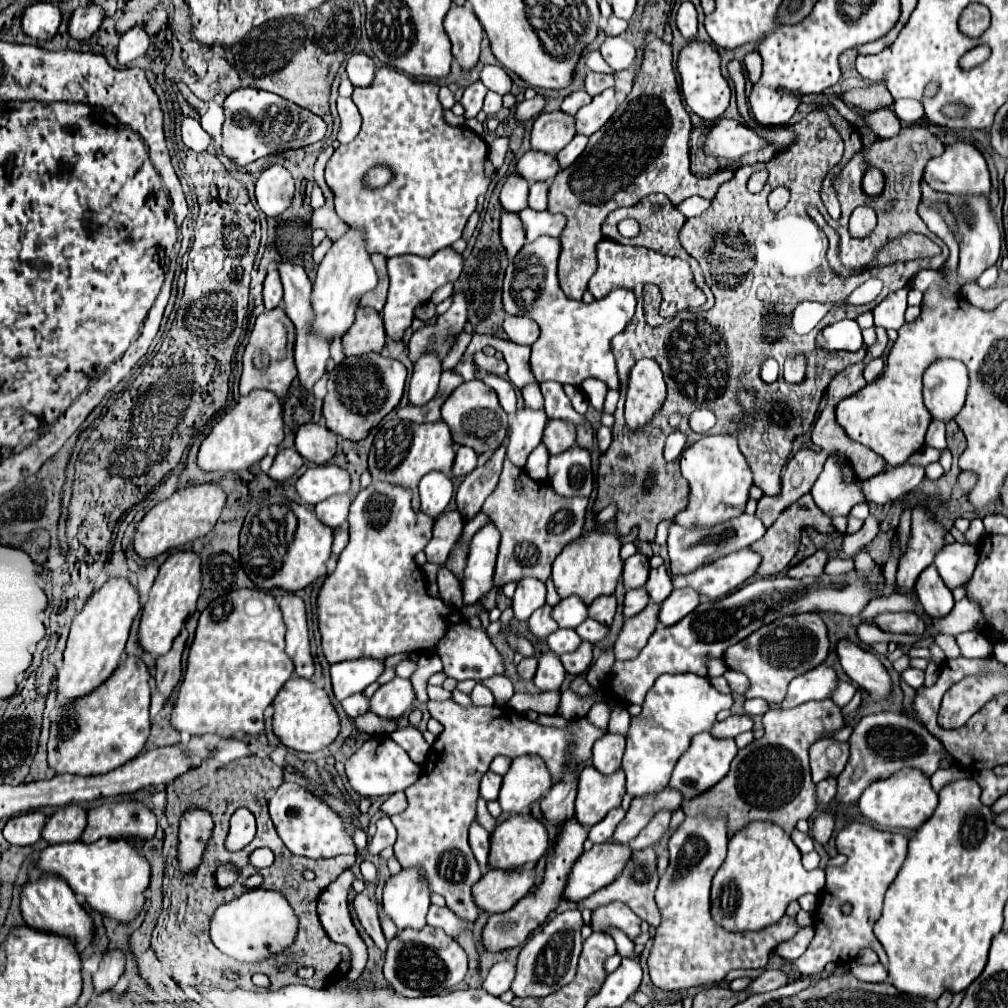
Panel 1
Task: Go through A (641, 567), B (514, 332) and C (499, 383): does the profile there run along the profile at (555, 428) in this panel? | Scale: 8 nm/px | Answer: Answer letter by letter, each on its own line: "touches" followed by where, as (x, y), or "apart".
A: apart
B: apart
C: apart

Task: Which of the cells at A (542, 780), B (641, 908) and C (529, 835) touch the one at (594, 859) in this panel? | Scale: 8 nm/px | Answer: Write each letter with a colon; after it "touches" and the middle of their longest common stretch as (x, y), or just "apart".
A: apart
B: touches (611, 882)
C: apart

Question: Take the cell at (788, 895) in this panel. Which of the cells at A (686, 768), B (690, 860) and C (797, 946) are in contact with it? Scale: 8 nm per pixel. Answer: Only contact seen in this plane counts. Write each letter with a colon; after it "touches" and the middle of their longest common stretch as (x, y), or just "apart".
A: apart
B: touches (710, 904)
C: apart

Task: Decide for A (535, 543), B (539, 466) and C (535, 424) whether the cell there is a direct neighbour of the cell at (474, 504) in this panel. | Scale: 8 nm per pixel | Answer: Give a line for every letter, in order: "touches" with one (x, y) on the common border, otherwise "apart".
A: touches (496, 485)
B: apart
C: touches (505, 452)

